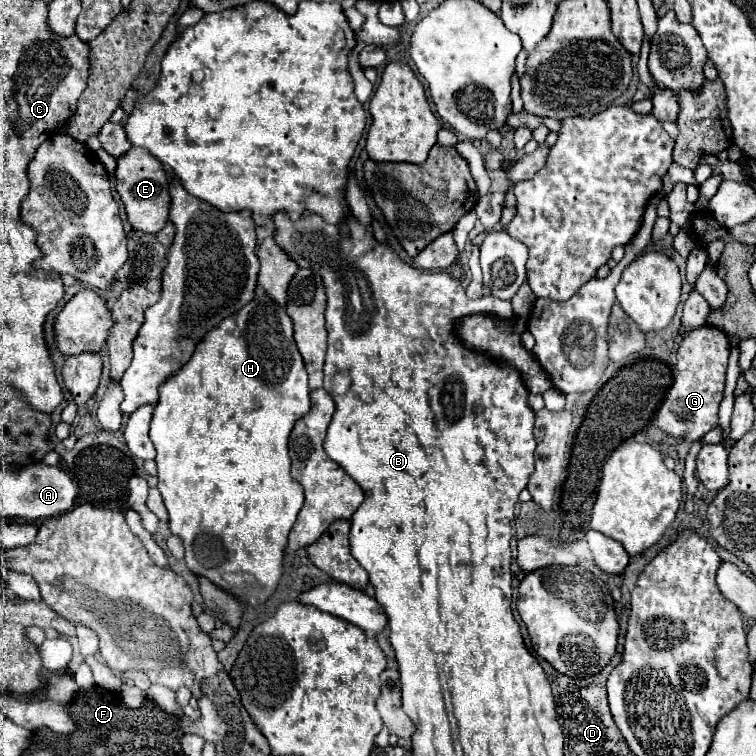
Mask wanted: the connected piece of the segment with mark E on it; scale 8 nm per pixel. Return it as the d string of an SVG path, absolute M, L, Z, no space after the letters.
M130 148L116 166L116 190L124 202L128 222L134 230L156 234L168 222L170 194L168 194L168 174L162 164L144 148Z

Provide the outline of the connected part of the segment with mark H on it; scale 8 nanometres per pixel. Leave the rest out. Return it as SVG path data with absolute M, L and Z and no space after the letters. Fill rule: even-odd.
M258 294L254 302L246 304L236 316L224 320L224 324L220 324L220 328L216 328L216 332L210 332L204 340L204 344L200 344L200 348L196 348L192 360L180 368L180 374L170 376L162 386L160 386L160 402L154 408L154 418L152 418L152 426L150 426L150 438L156 446L156 464L158 464L158 490L164 498L166 510L168 510L168 528L174 536L182 538L182 544L186 548L186 564L190 570L194 570L196 576L204 576L210 582L214 582L216 586L220 586L224 592L236 596L240 602L250 604L252 608L262 606L274 592L278 586L278 580L282 576L284 570L284 550L288 544L288 532L292 528L292 524L296 522L296 516L302 508L304 502L304 490L300 486L300 482L296 482L290 476L290 456L288 456L288 436L292 426L296 424L296 420L300 416L304 416L304 412L308 412L310 408L310 390L308 390L308 380L306 380L306 372L304 372L304 362L300 360L300 352L296 348L294 342L294 328L292 328L292 318L286 314L286 310L282 306L278 306L276 302L272 302L270 296L266 294ZM200 534L206 534L210 538L218 538L222 548L224 548L224 560L222 564L214 566L214 568L204 568L196 556L194 556L194 542Z

